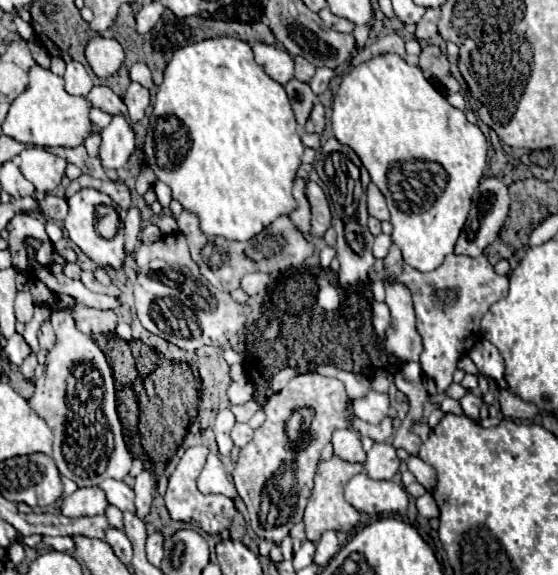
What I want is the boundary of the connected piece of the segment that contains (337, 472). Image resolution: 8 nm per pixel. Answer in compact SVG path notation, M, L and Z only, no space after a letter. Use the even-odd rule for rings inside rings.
M332 456L330 460L324 460L318 464L316 470L316 478L314 478L314 488L312 488L312 496L308 500L308 506L304 510L304 526L306 526L306 538L310 542L320 540L320 536L326 530L334 530L334 532L350 532L356 524L358 524L358 510L354 506L350 506L344 500L344 486L348 484L348 480L356 474L360 474L364 470L362 464L348 464L344 460L336 460L336 456Z

